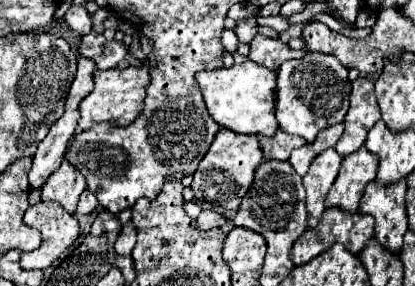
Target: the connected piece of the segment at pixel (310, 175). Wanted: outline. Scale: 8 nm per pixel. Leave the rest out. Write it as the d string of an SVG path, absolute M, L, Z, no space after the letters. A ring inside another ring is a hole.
M327 148L323 154L319 154L303 178L303 186L307 190L307 226L315 228L323 210L325 210L325 196L337 178L339 166L341 166L341 156L337 154L335 148Z

